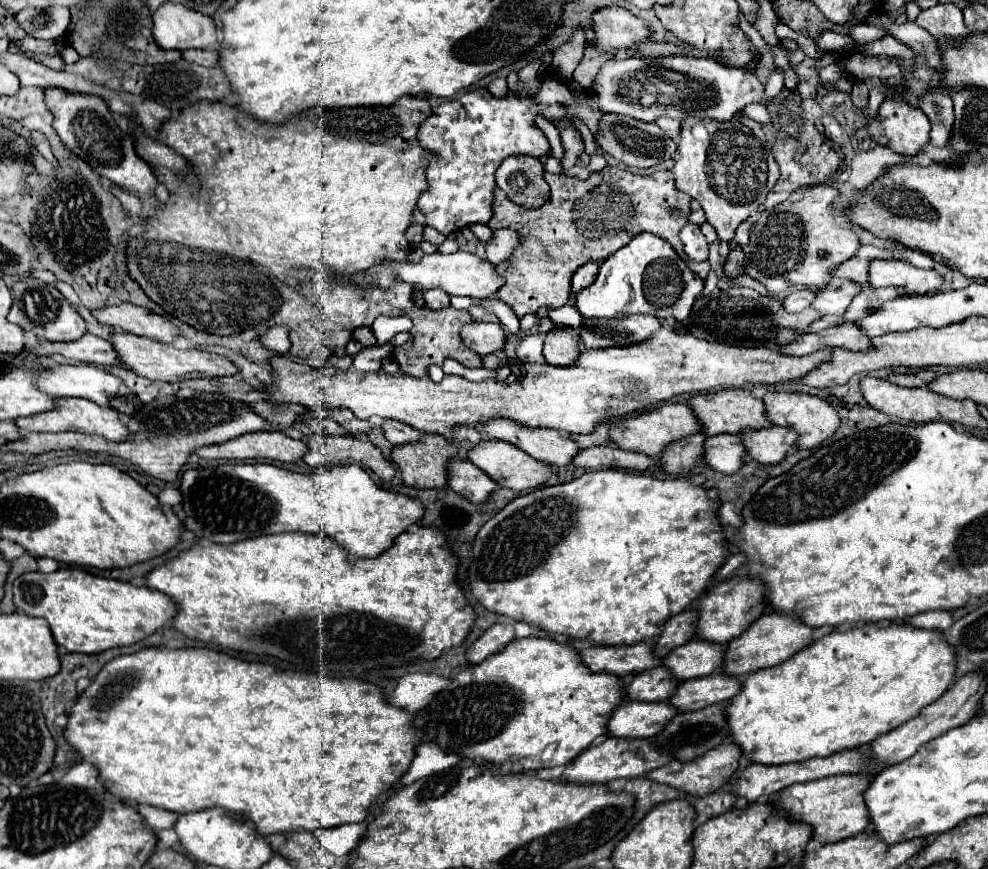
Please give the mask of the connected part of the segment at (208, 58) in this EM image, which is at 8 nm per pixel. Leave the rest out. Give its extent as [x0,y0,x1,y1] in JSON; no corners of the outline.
[184,50,218,66]

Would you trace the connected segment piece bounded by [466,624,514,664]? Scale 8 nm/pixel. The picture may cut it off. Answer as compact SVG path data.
M494 624L488 628L472 646L466 650L466 660L468 662L482 662L494 652L502 650L508 642L514 640L514 626L512 624Z

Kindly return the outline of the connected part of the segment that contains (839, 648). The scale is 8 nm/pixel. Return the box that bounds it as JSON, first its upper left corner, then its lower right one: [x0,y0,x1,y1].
[726,624,954,766]

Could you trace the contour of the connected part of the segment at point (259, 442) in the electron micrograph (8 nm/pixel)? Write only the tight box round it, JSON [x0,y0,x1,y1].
[196,432,308,464]

